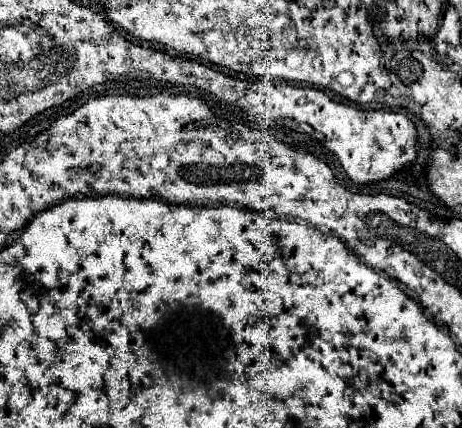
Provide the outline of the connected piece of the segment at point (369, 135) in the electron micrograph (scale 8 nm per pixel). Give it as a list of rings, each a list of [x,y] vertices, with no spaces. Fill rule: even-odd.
[[[261,80],[261,90],[265,90],[265,98],[277,106],[277,114],[295,122],[295,132],[311,134],[317,140],[325,138],[325,148],[337,156],[343,170],[355,184],[387,180],[397,170],[409,166],[417,156],[417,130],[405,114],[339,104],[317,88],[297,87],[285,82],[275,84]]]

